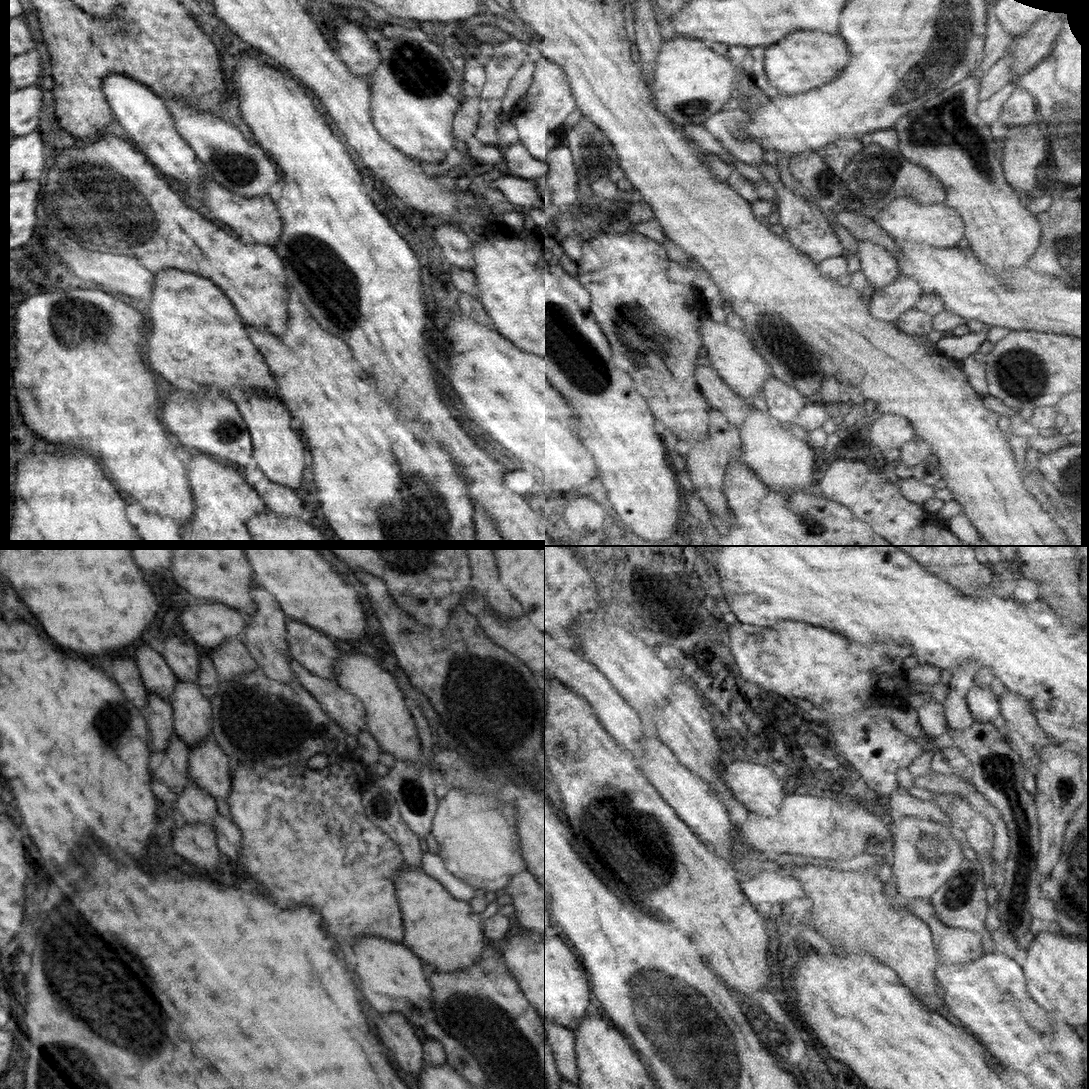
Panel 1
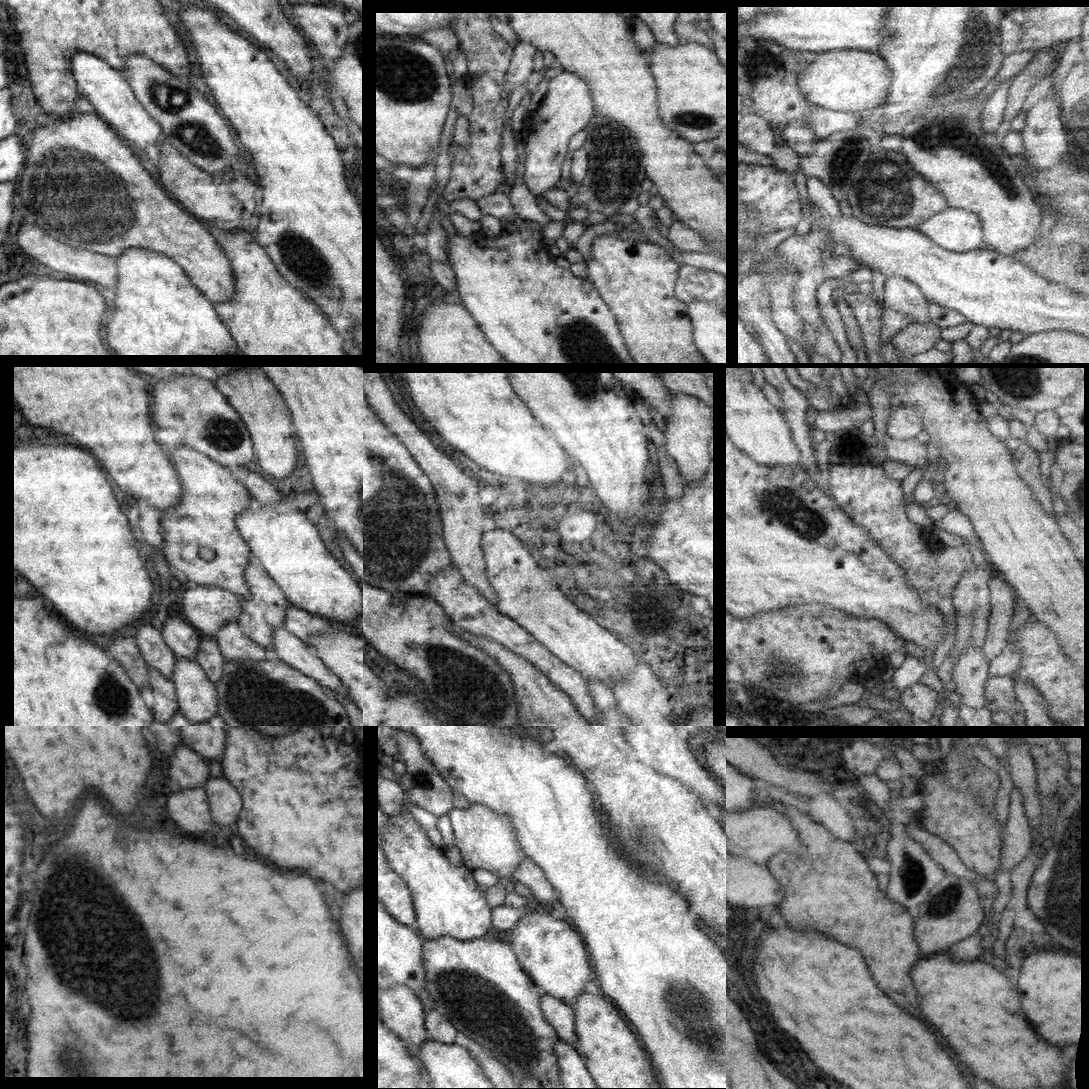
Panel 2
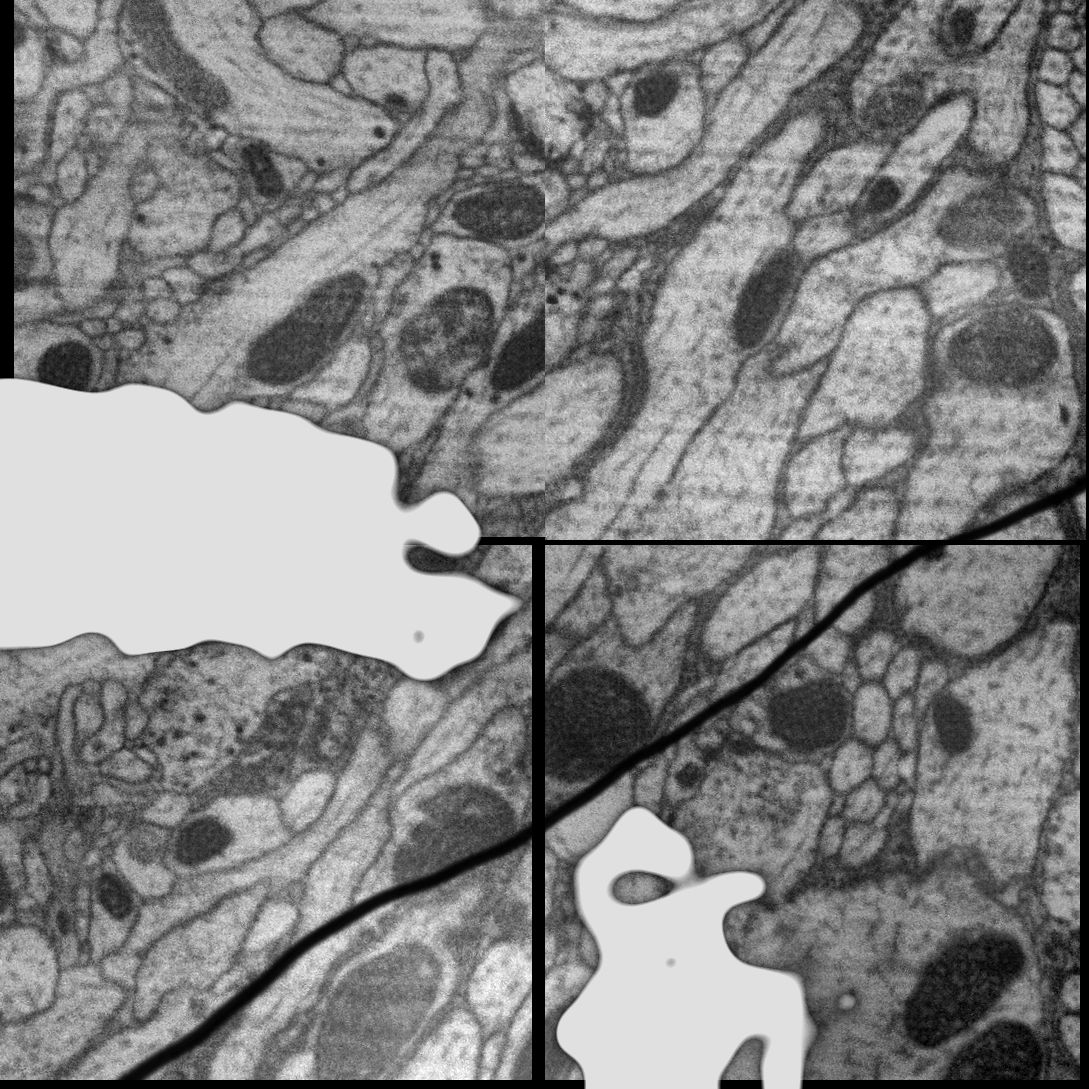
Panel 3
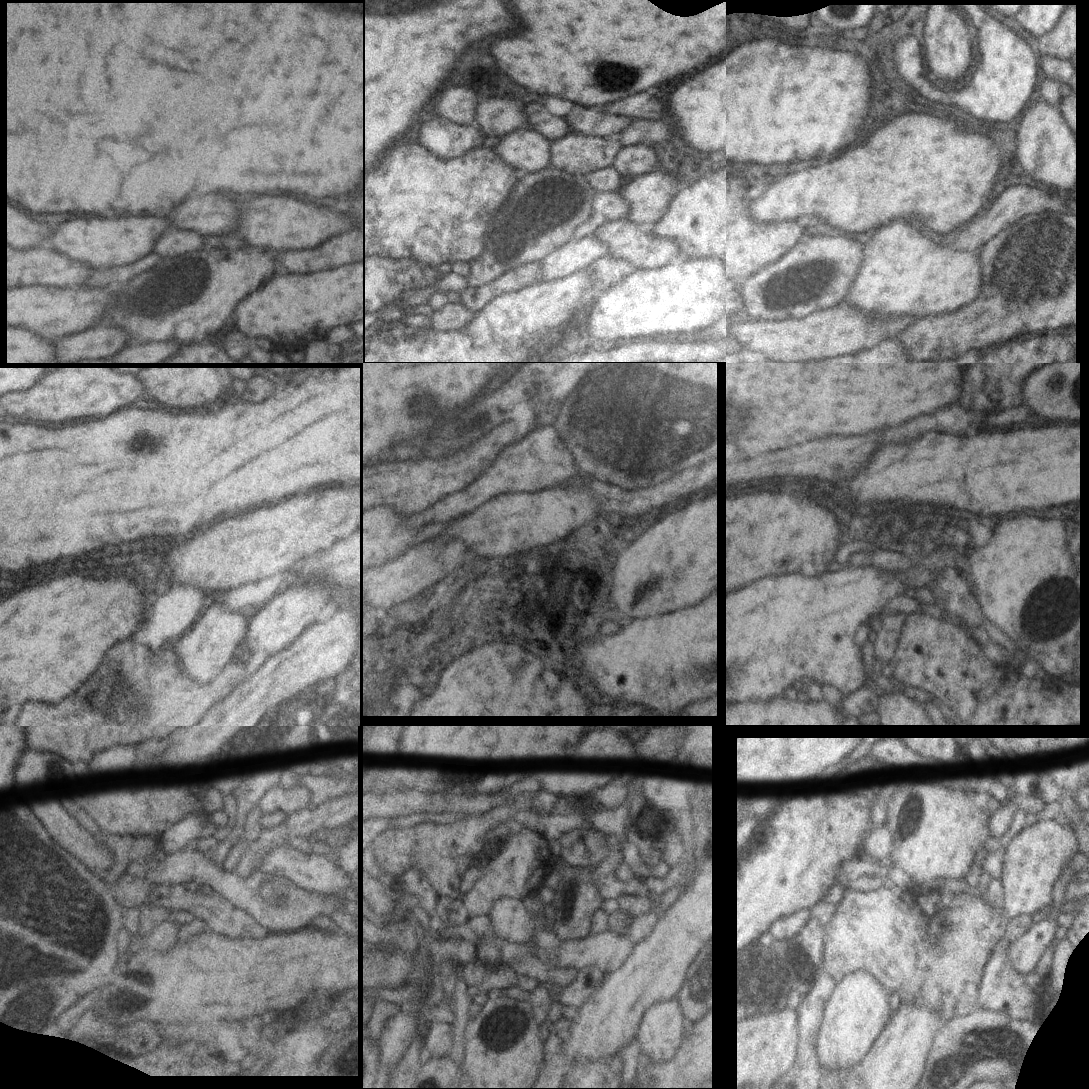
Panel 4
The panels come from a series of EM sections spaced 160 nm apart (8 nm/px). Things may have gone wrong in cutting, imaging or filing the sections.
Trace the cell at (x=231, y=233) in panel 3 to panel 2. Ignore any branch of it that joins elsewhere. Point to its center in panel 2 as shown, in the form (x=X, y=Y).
(x=899, y=296)

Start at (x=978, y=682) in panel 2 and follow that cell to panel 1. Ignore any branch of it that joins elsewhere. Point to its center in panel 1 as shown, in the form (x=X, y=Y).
(x=982, y=707)

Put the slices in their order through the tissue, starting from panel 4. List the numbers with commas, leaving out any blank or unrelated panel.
4, 2, 1, 3

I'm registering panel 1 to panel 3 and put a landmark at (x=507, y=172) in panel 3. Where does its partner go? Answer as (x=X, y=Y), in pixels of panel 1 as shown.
(x=588, y=178)

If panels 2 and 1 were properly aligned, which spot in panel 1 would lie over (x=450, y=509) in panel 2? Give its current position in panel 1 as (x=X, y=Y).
(x=473, y=495)

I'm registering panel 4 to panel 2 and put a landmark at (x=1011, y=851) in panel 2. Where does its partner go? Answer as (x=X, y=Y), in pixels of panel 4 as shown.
(x=74, y=817)

